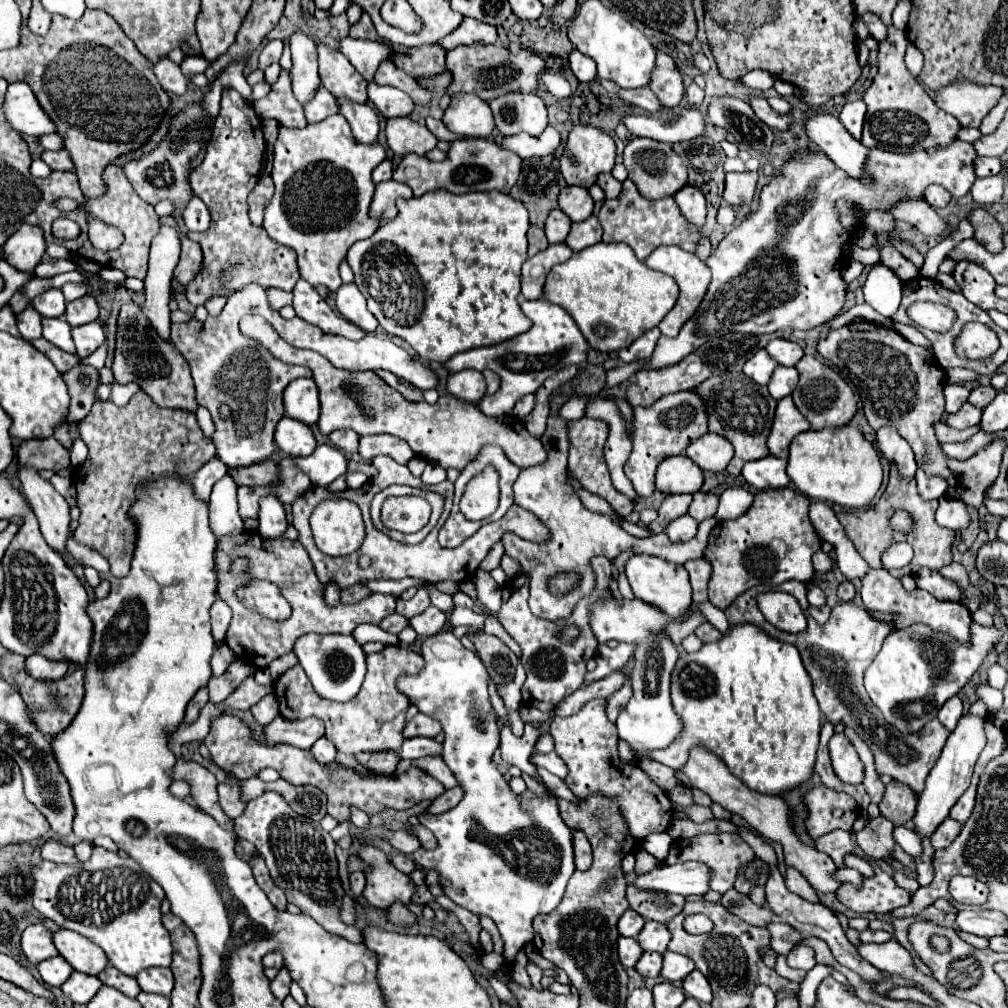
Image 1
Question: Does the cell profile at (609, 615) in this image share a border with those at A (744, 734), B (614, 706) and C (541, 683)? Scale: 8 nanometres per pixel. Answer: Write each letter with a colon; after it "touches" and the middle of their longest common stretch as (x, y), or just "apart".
A: touches (673, 709)
B: touches (626, 703)
C: touches (590, 618)

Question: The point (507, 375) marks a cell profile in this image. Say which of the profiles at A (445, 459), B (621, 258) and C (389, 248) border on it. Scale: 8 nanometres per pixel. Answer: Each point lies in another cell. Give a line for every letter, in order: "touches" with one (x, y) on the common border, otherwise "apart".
A: touches (488, 415)
B: touches (571, 317)
C: touches (499, 342)

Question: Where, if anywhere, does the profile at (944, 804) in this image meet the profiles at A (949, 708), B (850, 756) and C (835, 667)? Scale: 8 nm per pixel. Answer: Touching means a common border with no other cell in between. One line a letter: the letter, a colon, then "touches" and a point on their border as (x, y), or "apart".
A: touches (957, 721)
B: apart
C: touches (934, 763)

